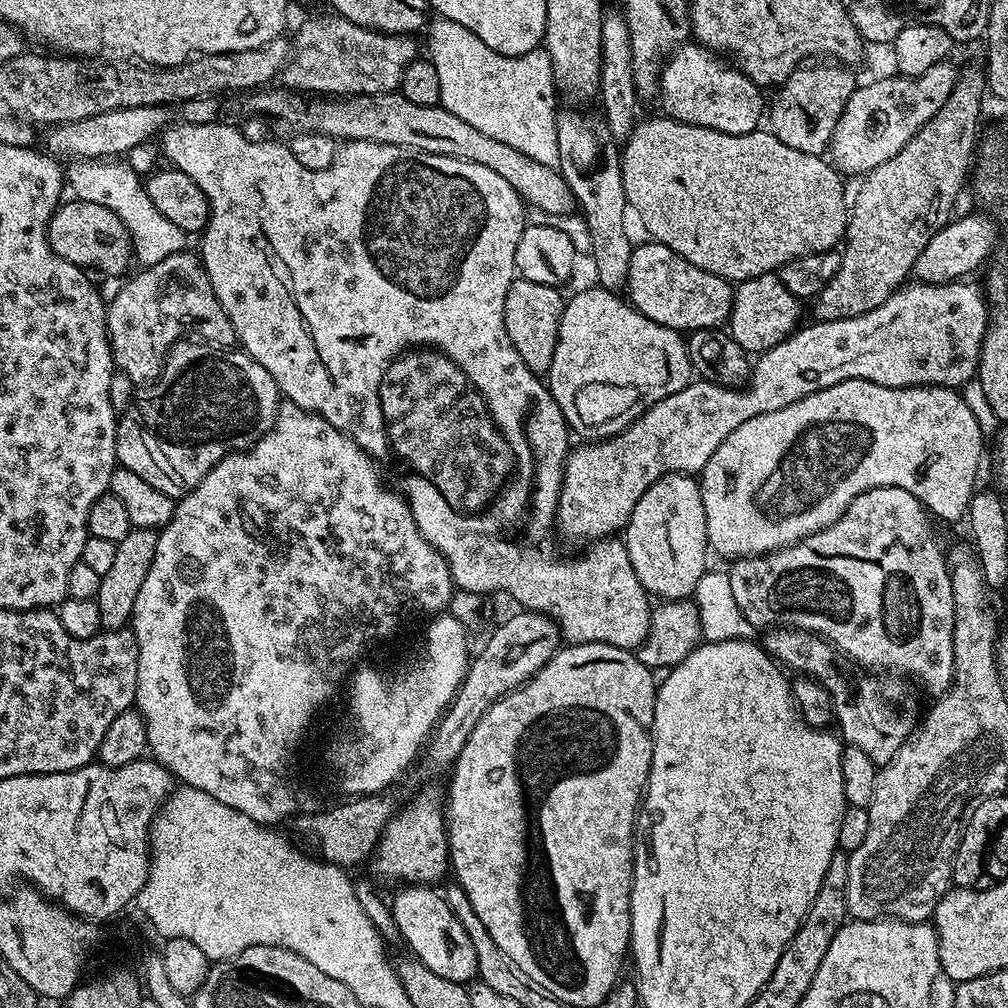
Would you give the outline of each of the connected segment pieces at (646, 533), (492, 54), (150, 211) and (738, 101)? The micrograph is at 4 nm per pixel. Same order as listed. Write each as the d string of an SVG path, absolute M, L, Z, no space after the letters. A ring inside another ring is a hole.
M670 472L654 482L654 486L650 486L650 490L646 490L642 498L638 498L638 506L634 506L628 525L622 529L622 539L630 558L630 566L634 566L634 574L638 574L638 582L642 582L649 597L659 598L661 601L689 599L695 593L698 578L702 578L709 567L708 556L710 557L706 510L702 506L697 477L683 472Z
M436 18L433 21L433 24L431 21L426 28L426 33L428 32L428 52L426 52L426 56L427 59L431 60L434 70L438 70L438 86L442 86L440 107L450 110L450 114L458 114L458 118L462 118L462 122L474 126L474 130L479 130L481 134L487 134L490 138L498 138L498 142L506 142L506 146L514 146L514 150L522 150L522 154L534 158L534 162L542 162L542 166L559 169L558 126L556 125L558 89L556 81L552 79L552 63L543 47L538 47L532 52L527 52L521 56L503 56L494 50L490 50L490 46L486 46L486 42L482 42L482 38L478 38L478 34L473 34L471 30L466 30L466 26L461 26L459 22L450 22L443 18Z
M99 158L78 160L71 166L73 168L69 167L66 172L71 195L77 200L94 202L98 206L106 206L106 210L114 210L114 214L122 218L130 234L132 251L141 265L157 264L170 254L185 251L186 234L178 230L174 222L169 222L166 218L162 218L162 214L158 214L154 202L150 202L146 194L144 180L129 164L116 158Z
M695 42L681 44L660 69L658 100L664 103L663 111L683 124L706 126L722 134L757 131L766 112L766 100L760 97L762 89L739 68L723 62L728 63Z

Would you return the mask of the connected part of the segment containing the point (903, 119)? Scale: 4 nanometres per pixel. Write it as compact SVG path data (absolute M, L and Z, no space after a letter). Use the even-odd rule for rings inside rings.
M945 62L914 77L897 74L882 81L861 83L854 94L850 94L828 143L827 155L832 167L845 177L860 178L874 170L874 166L890 162L890 158L942 110L946 98L950 98L950 90L954 90L957 75L958 68L952 62Z

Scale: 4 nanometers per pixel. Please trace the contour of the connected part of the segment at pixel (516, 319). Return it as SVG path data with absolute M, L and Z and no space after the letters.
M517 278L512 281L506 294L504 307L506 334L510 334L510 342L518 350L518 354L522 354L522 362L526 362L526 366L530 366L530 370L537 374L546 374L554 358L560 315L566 303L565 297L563 295L560 297L560 292L559 287L551 284Z

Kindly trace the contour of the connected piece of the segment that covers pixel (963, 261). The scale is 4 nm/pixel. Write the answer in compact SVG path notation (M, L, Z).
M960 216L948 221L930 242L926 242L926 250L918 254L918 262L914 262L912 272L917 281L925 284L950 284L963 281L971 272L985 267L986 261L993 253L996 242L996 224L988 216Z

